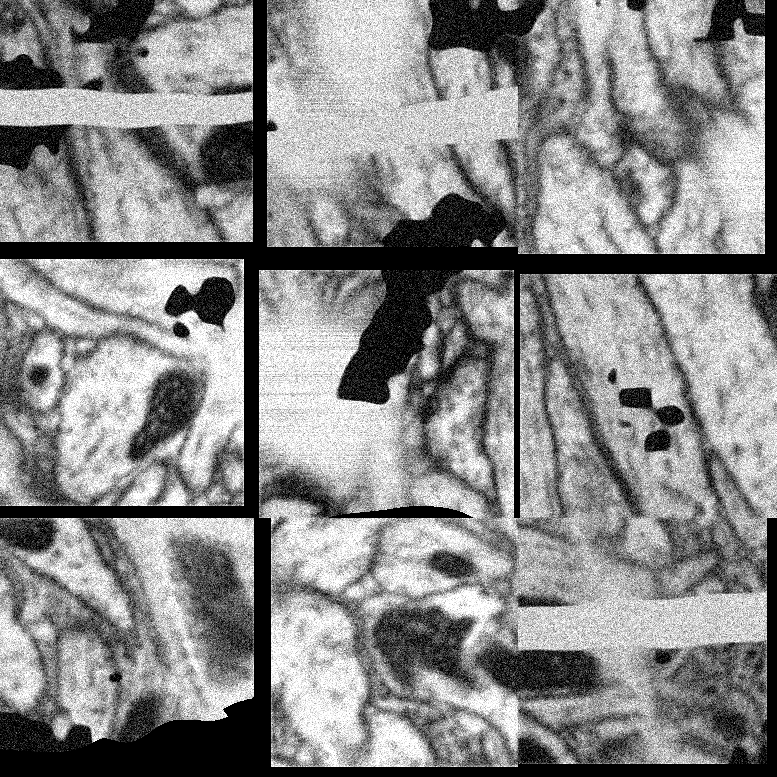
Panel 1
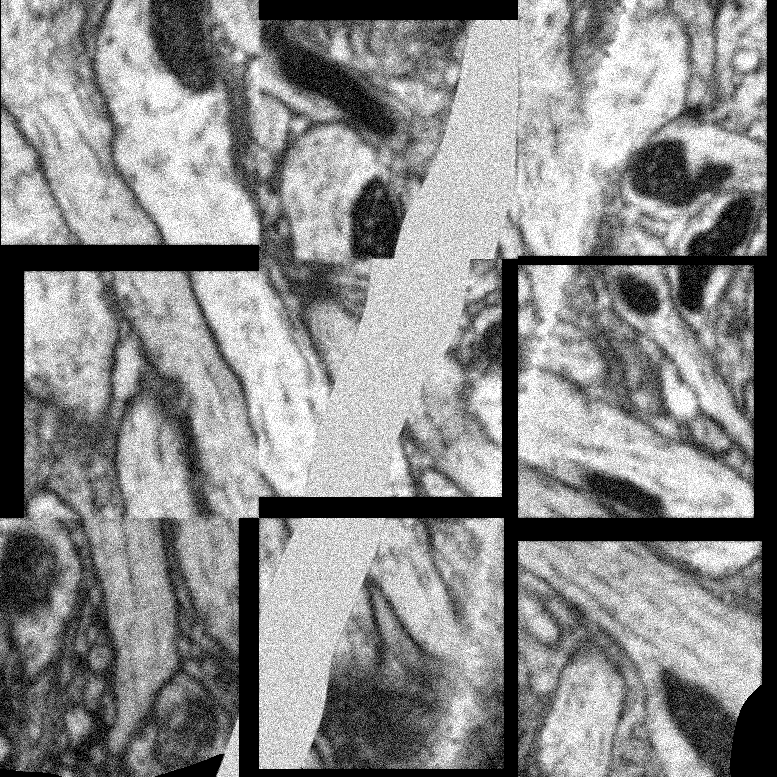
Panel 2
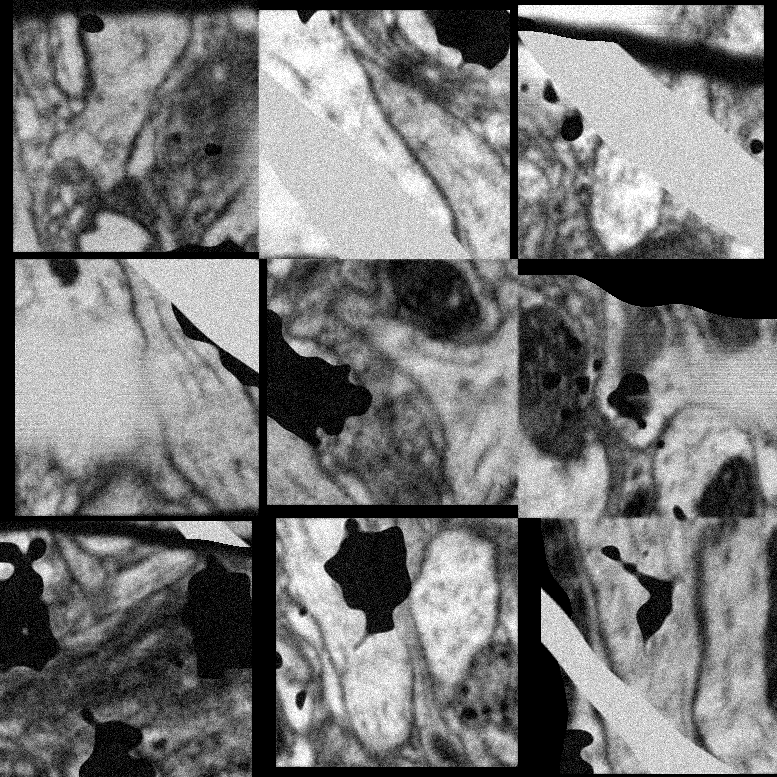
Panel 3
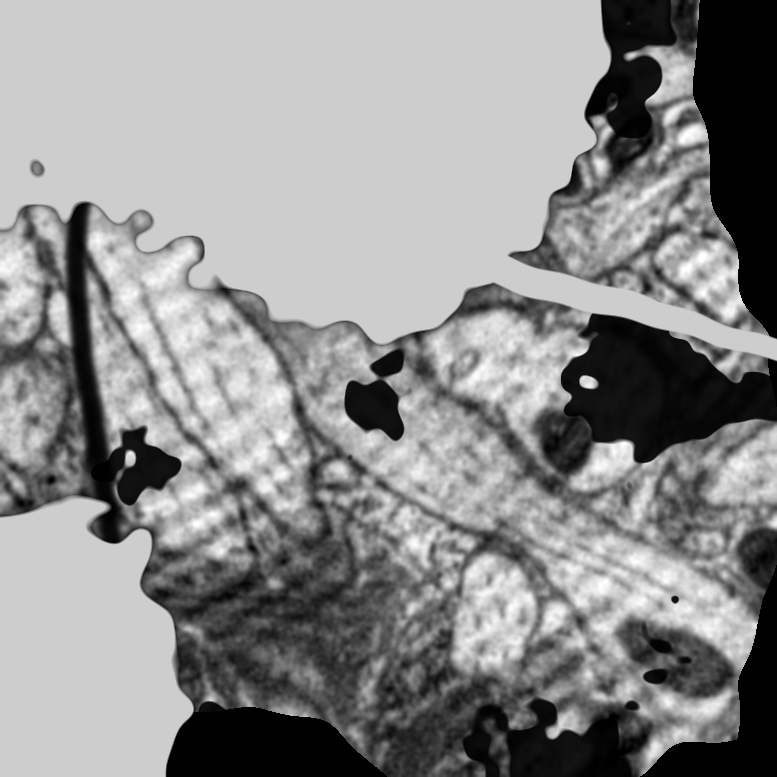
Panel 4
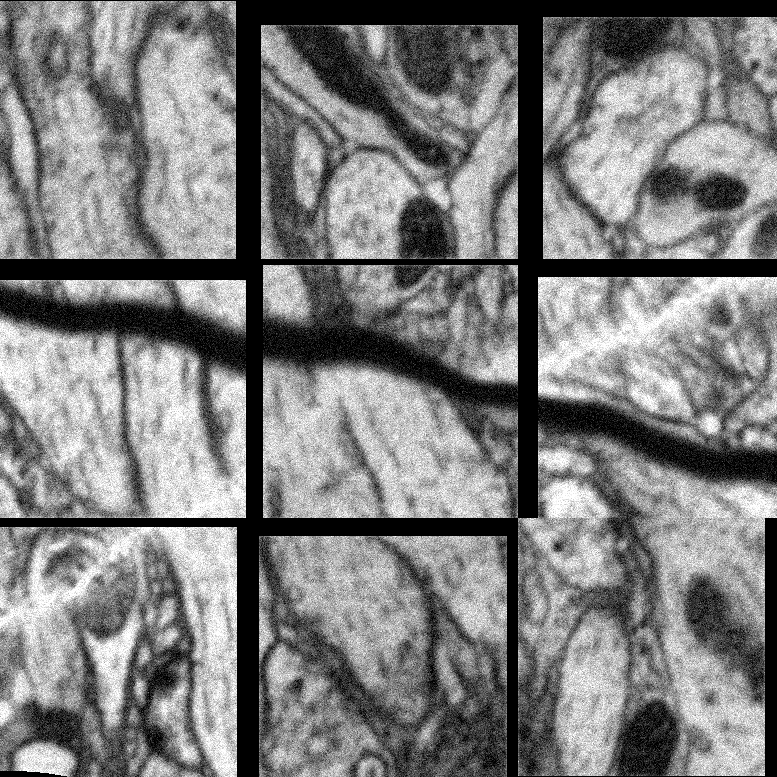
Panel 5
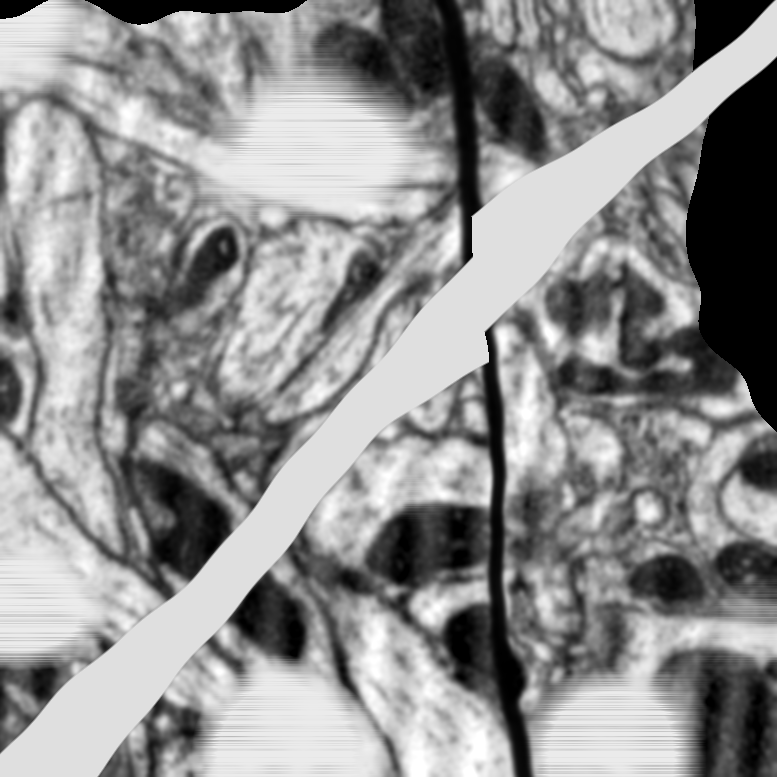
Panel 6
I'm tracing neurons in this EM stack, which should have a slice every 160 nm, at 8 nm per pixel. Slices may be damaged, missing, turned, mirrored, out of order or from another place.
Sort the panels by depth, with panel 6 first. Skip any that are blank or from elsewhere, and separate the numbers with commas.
6, 1, 5, 2, 4, 3

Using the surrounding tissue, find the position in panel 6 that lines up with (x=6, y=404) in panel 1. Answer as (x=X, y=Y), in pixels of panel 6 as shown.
(x=182, y=278)

